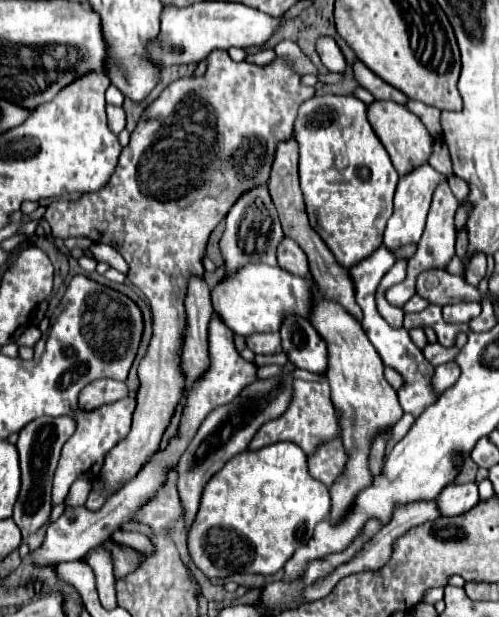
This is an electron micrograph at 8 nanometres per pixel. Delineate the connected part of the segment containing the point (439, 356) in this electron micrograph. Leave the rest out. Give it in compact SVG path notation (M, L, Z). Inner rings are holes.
M428 344L422 352L424 352L426 360L428 360L432 366L440 366L440 364L444 364L444 362L450 362L450 360L454 358L454 354L458 352L458 348L456 348L456 346L454 346L454 348L444 348L444 346L440 346L440 344Z

